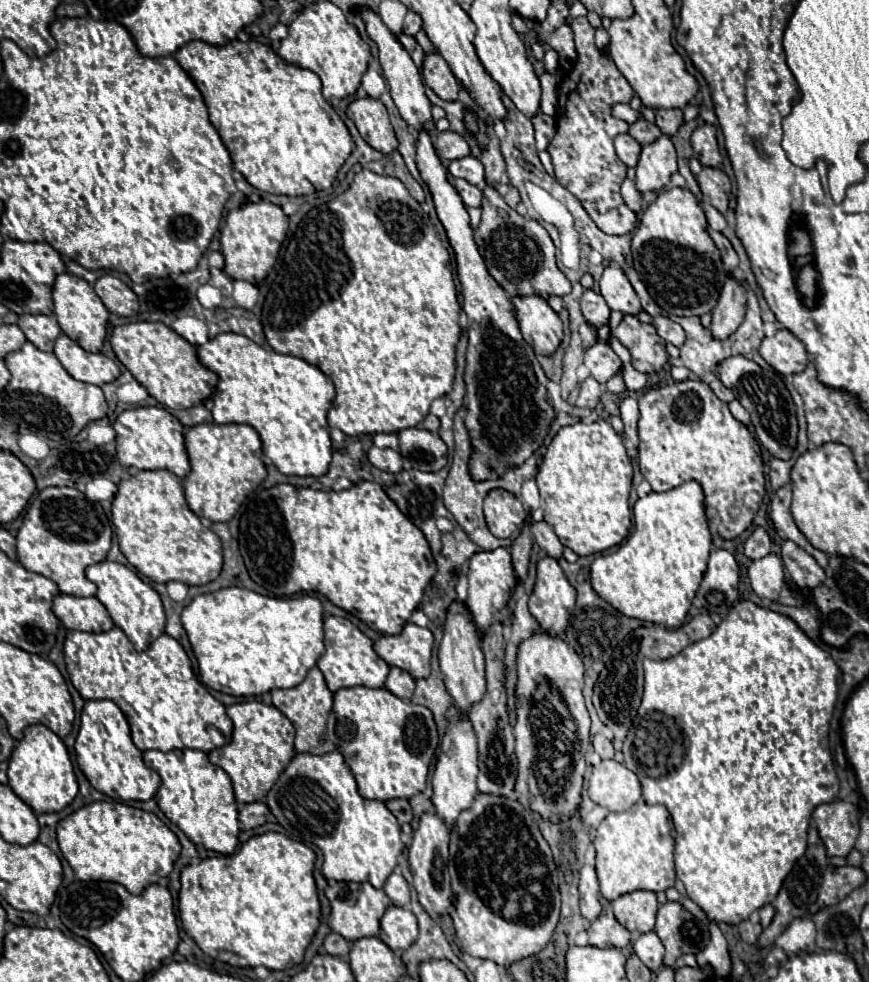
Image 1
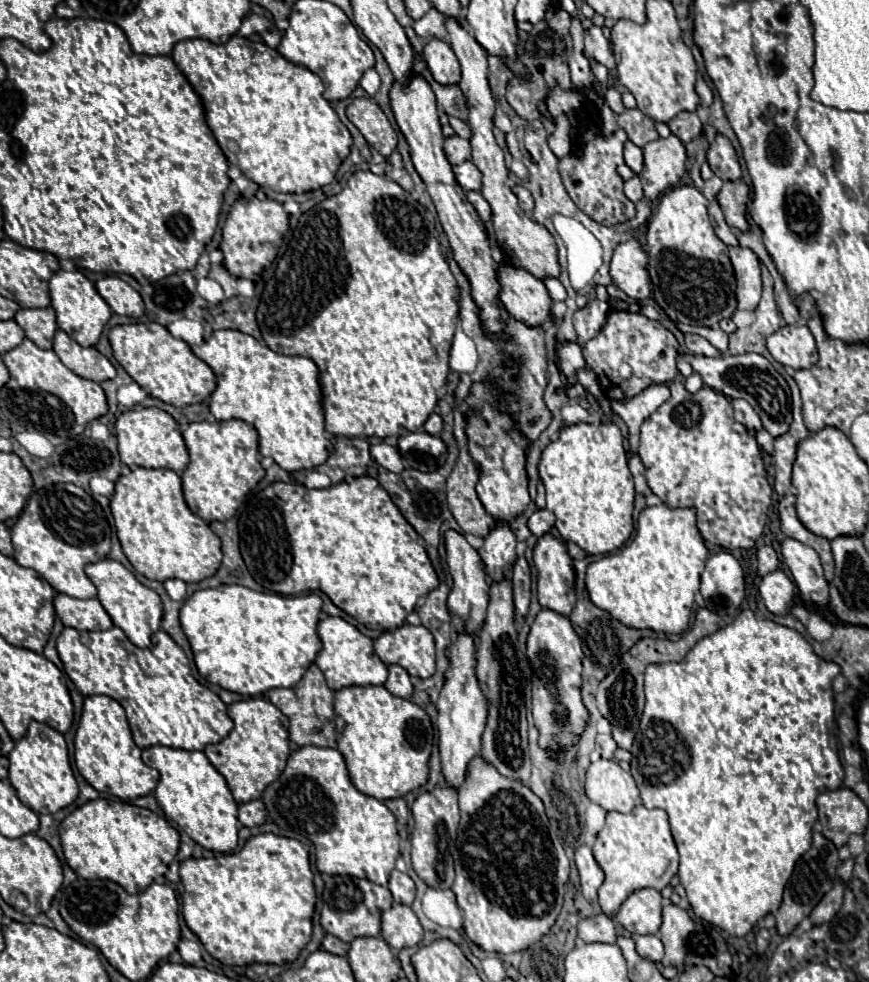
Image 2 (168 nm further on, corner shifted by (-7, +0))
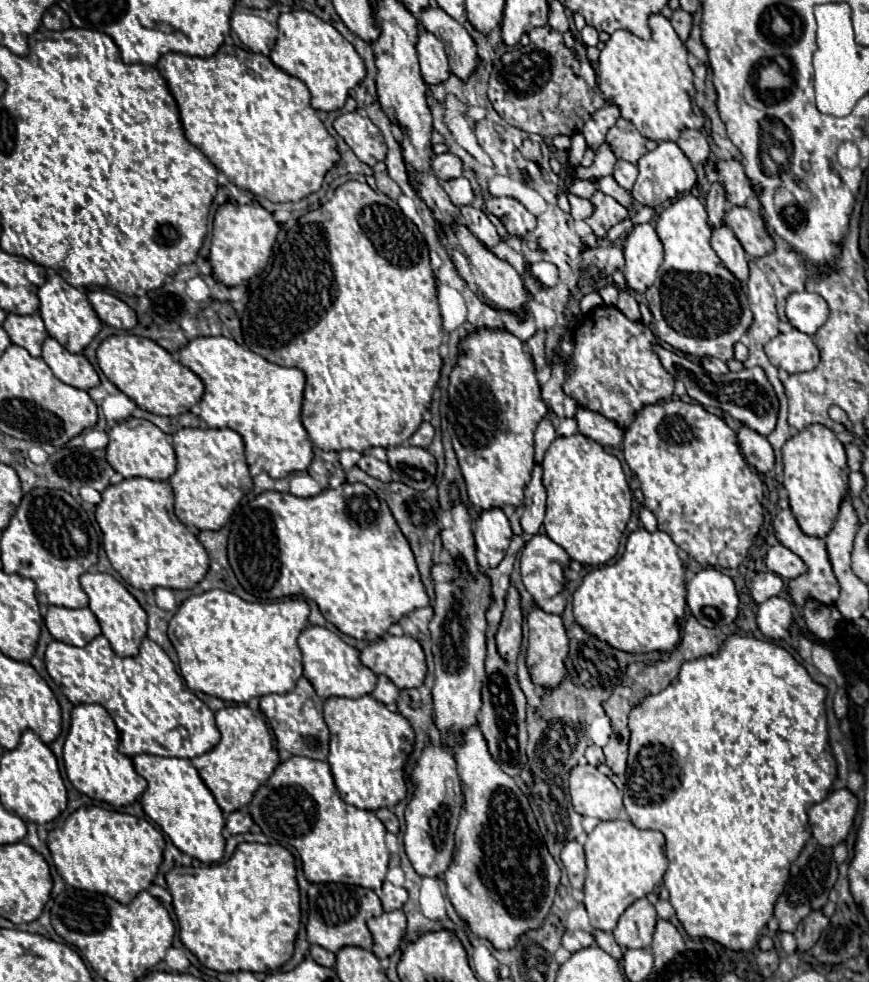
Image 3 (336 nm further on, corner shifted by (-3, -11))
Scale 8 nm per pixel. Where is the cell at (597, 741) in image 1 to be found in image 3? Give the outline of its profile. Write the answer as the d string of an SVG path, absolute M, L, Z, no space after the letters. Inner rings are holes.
M588 746L586 748L586 760L588 760L588 764L592 764L592 766L598 766L598 764L602 764L604 762L604 752L602 752L602 748L598 748L598 746Z

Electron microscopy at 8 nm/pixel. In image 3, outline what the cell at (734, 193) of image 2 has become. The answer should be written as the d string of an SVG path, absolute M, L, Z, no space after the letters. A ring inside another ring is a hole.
M734 206L726 212L726 224L732 226L736 238L740 240L742 248L750 258L762 258L770 252L774 252L774 238L770 236L764 220L760 214L746 208L746 206Z

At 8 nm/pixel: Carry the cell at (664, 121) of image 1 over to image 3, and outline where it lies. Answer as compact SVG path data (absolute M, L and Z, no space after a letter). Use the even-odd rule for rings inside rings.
M684 130L676 144L682 148L682 152L690 158L692 164L702 164L710 154L708 140L700 130Z

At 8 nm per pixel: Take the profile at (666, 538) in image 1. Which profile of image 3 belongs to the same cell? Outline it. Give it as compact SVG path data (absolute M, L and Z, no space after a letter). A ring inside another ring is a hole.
M644 528L634 530L628 536L624 554L614 564L594 568L582 578L580 586L572 596L572 604L576 622L586 628L586 632L598 636L598 640L610 644L612 648L630 654L672 650L680 640L680 620L686 610L686 576L684 564L678 556L678 546L666 532L658 530L650 534Z

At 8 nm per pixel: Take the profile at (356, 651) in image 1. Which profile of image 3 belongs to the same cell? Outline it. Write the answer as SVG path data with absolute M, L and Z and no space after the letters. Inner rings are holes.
M306 626L306 630L298 638L298 646L302 652L302 664L304 664L304 676L314 686L316 694L320 698L332 698L332 696L344 696L344 698L360 698L374 690L376 676L366 668L360 658L358 650L348 646L338 638L338 634L330 632L322 626Z

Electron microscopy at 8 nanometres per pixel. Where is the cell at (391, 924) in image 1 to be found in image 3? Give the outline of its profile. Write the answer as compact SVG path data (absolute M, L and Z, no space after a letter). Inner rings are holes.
M402 910L384 912L368 920L368 930L374 938L372 952L376 954L376 958L388 958L400 946L400 940L406 932L406 916Z

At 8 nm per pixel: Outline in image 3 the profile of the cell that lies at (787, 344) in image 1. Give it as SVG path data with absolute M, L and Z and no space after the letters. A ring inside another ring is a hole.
M792 328L788 334L778 334L764 346L766 356L776 368L786 370L788 374L814 370L820 362L818 348L812 336Z

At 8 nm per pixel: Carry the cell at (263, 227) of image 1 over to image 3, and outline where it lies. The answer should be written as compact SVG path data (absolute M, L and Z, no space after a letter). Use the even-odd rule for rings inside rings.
M231 201L222 204L214 216L214 238L208 256L212 276L226 286L238 286L244 280L258 276L272 254L276 234L278 234L276 220L257 201L246 205Z

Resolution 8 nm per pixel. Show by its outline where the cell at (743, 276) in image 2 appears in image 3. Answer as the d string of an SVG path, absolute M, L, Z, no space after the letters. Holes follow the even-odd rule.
M722 222L718 228L712 230L712 248L718 254L718 258L724 262L724 266L742 282L746 284L748 278L748 260L742 244L734 236L732 228Z

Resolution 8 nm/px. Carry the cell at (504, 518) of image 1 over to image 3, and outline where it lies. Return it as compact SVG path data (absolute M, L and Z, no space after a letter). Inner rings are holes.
M476 328L458 342L460 356L450 374L448 398L448 434L456 450L460 470L466 482L470 502L480 508L504 508L520 506L524 500L524 488L530 482L534 466L534 430L548 408L540 396L540 384L536 380L536 368L526 346L504 328Z

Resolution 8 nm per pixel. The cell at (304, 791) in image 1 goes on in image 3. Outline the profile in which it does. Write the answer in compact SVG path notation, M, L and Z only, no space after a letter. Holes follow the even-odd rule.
M292 756L280 762L274 774L248 804L252 820L274 840L294 846L310 882L344 882L378 892L388 870L386 828L374 812L346 804L334 788L328 762Z

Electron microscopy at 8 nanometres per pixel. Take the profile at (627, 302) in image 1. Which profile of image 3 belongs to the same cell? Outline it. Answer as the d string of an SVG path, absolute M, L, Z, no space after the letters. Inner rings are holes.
M636 224L626 236L624 244L624 276L628 288L634 292L644 292L654 282L654 276L662 264L662 256L662 242L654 224Z

